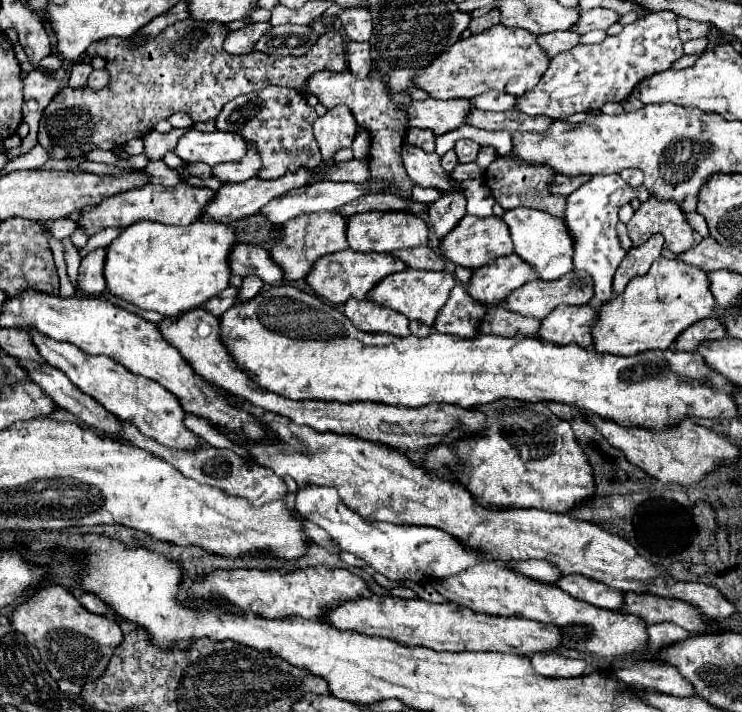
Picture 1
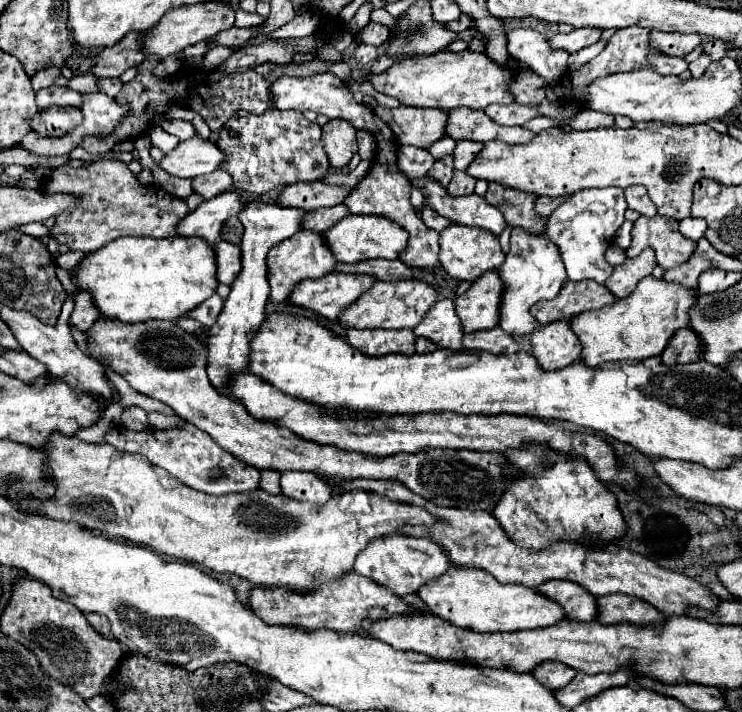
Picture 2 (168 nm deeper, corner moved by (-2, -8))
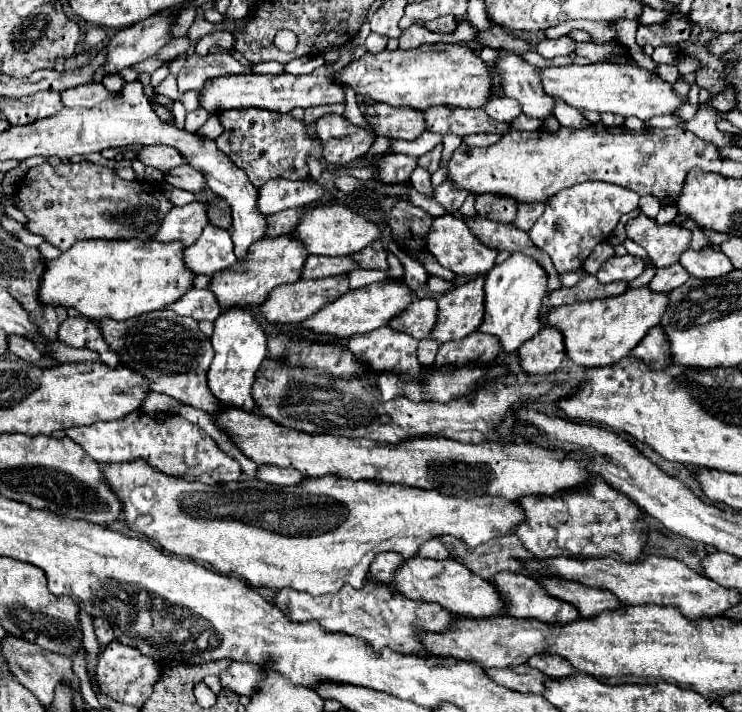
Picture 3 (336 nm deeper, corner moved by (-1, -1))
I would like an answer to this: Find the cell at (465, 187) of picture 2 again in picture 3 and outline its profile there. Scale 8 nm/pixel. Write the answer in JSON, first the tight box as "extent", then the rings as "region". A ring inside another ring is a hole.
{"extent":[434,182,468,214],"region":[[[442,182],[434,190],[434,200],[440,202],[446,208],[446,212],[450,212],[450,214],[454,214],[464,204],[466,198],[468,198],[468,194],[454,194],[454,190],[450,190],[450,182]]]}

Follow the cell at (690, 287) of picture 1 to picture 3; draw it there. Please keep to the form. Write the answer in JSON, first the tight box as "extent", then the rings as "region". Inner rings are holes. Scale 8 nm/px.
{"extent":[542,286,668,368],"region":[[[648,286],[632,290],[628,288],[624,294],[616,298],[608,298],[606,302],[580,302],[574,306],[560,306],[550,308],[546,318],[542,320],[544,326],[558,328],[564,336],[566,356],[586,368],[596,366],[610,366],[628,356],[634,346],[646,336],[652,326],[658,326],[664,310],[666,310],[668,294],[654,294]]]}

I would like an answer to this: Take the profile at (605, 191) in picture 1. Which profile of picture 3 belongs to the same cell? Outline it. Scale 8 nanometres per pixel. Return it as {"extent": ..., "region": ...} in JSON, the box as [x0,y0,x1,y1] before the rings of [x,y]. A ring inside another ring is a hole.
{"extent":[528,181,638,274],"region":[[[587,181],[572,188],[564,188],[546,202],[544,214],[536,220],[528,236],[534,246],[548,252],[560,274],[576,270],[592,254],[596,244],[610,238],[620,216],[638,208],[638,200],[638,194],[630,194],[630,190],[600,181]]]}

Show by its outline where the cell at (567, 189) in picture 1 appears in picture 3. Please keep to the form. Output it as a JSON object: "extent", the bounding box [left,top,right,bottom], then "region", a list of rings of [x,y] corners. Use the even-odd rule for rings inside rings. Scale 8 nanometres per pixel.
{"extent":[512,202,544,232],"region":[[[538,202],[534,206],[518,206],[518,212],[516,212],[512,226],[528,232],[532,228],[532,224],[538,220],[538,216],[542,216],[542,210],[544,210],[542,202]]]}

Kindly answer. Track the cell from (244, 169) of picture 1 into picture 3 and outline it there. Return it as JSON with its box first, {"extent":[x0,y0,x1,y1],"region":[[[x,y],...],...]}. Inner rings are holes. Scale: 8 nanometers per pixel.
{"extent":[164,164,206,194],"region":[[[188,164],[164,172],[164,180],[168,184],[180,188],[180,190],[188,190],[188,192],[194,192],[194,194],[198,194],[206,188],[206,182],[204,182],[202,174],[198,174],[198,170],[194,170]]]}

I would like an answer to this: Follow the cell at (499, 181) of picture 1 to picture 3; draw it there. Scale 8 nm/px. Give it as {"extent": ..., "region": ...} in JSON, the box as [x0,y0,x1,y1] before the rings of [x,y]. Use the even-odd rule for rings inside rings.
{"extent":[474,194,516,224],"region":[[[490,194],[476,198],[474,206],[476,206],[476,214],[504,224],[508,224],[510,218],[514,218],[514,210],[516,210],[510,198],[490,198]]]}

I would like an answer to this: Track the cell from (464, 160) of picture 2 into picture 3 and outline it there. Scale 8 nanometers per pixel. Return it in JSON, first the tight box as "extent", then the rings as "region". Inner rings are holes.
{"extent":[464,134,502,146],"region":[[[472,134],[464,136],[466,146],[492,146],[502,138],[502,134]]]}

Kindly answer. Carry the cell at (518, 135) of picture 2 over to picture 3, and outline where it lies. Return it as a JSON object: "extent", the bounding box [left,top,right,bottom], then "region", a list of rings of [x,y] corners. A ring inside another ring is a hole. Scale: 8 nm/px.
{"extent":[424,106,510,134],"region":[[[430,106],[424,110],[426,130],[436,134],[478,134],[478,132],[498,132],[506,134],[510,130],[508,124],[494,122],[482,108],[478,110],[450,110],[448,106]]]}

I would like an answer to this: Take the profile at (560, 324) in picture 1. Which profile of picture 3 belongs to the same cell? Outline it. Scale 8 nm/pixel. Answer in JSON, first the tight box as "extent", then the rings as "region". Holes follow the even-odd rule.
{"extent":[518,326,564,374],"region":[[[542,326],[540,332],[518,350],[520,366],[526,374],[550,374],[558,370],[564,356],[562,334],[548,326]]]}

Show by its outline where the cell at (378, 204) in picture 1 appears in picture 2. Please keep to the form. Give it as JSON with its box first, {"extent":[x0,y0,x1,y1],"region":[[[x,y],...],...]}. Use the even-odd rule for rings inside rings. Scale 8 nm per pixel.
{"extent":[303,203,351,233],"region":[[[339,203],[335,207],[329,207],[329,209],[317,209],[317,211],[311,211],[307,217],[305,217],[305,227],[303,229],[311,229],[311,231],[319,231],[319,233],[325,233],[329,231],[337,221],[341,221],[343,217],[349,217],[351,211],[347,209],[347,205]]]}

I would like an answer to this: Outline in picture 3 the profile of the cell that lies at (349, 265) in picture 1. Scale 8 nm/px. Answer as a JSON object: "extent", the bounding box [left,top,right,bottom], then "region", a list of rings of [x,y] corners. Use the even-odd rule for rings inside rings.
{"extent":[260,276,348,324],"region":[[[330,276],[330,278],[320,278],[320,280],[296,280],[292,284],[278,286],[270,292],[270,296],[260,304],[260,314],[270,322],[270,324],[298,324],[306,320],[310,314],[322,310],[322,306],[334,302],[348,290],[348,276]]]}

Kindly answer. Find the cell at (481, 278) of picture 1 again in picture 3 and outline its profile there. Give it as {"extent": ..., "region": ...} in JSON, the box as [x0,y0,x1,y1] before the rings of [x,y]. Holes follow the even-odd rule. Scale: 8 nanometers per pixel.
{"extent":[430,276,484,344],"region":[[[478,276],[438,298],[438,322],[434,324],[434,330],[430,334],[432,340],[440,344],[450,340],[462,340],[466,338],[466,334],[478,328],[478,322],[482,322],[482,282],[484,282],[484,276]]]}

